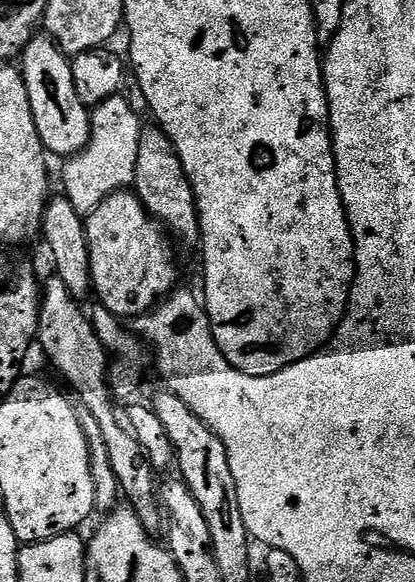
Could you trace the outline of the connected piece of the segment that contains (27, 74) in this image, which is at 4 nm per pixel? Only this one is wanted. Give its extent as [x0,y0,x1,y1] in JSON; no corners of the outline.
[20,33,91,159]

